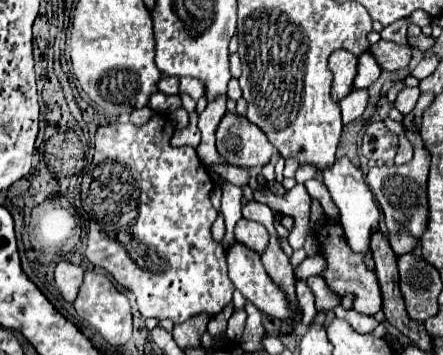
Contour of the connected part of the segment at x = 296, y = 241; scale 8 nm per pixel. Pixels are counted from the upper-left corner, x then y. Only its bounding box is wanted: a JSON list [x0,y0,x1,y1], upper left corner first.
[254,184,312,249]

